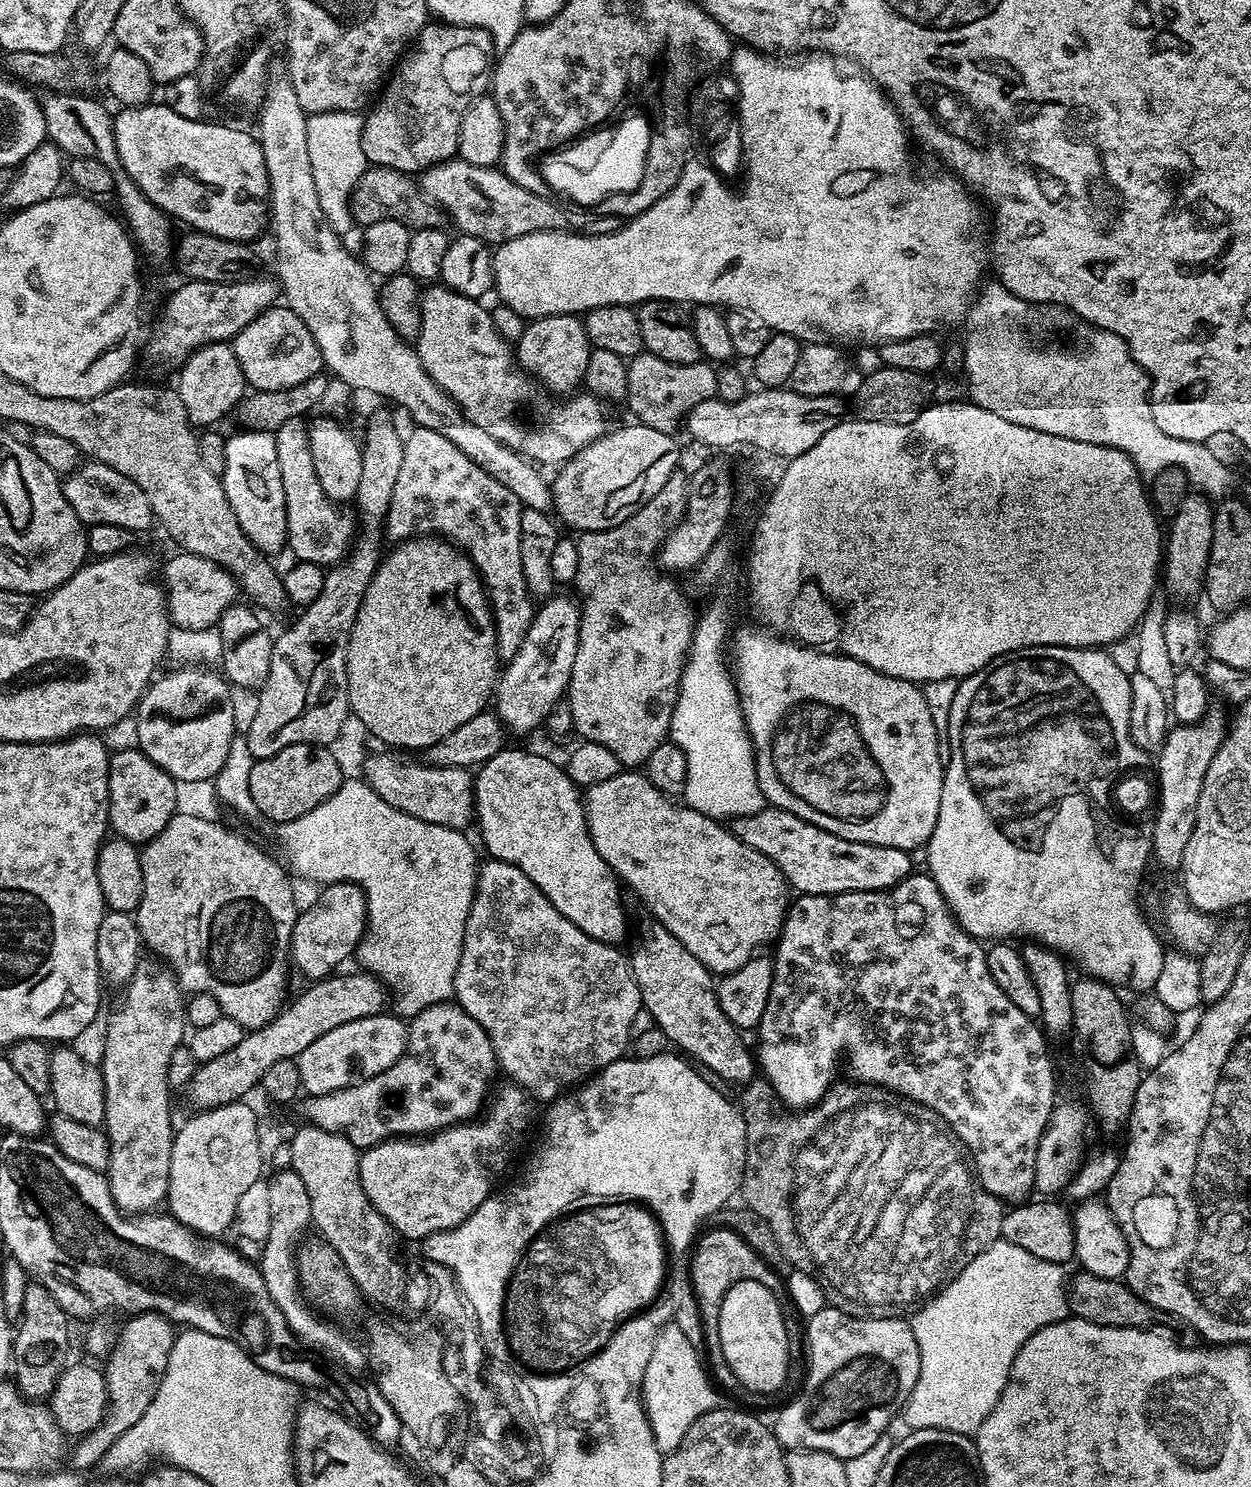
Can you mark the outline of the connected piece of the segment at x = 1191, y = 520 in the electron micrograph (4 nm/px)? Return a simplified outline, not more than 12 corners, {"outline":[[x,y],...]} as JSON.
{"outline":[[1189,494],[1170,517],[1162,588],[1200,596],[1214,538],[1213,505]]}

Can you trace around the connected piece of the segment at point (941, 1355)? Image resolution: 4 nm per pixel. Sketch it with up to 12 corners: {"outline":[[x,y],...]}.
{"outline":[[1001,1238],[911,1317],[909,1429],[980,1429],[1069,1319],[1061,1265]]}

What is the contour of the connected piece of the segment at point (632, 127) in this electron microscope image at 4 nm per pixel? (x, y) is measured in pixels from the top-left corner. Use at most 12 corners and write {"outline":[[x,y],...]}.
{"outline":[[646,126],[579,139],[538,164],[555,195],[592,208],[632,192]]}

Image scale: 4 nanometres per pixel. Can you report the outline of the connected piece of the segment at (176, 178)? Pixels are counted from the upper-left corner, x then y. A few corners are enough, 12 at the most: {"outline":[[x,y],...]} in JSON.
{"outline":[[121,107],[118,160],[170,218],[252,242],[270,216],[252,132]]}

